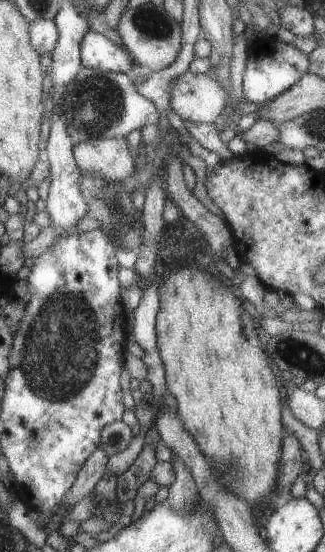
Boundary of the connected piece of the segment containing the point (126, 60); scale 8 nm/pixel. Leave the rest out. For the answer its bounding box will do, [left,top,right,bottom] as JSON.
[80,30,134,75]

